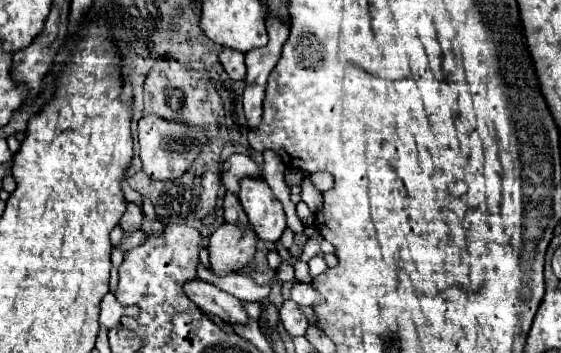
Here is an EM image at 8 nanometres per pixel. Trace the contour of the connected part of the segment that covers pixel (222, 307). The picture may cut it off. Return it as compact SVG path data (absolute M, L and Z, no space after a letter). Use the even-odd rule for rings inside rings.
M204 280L186 282L184 292L200 310L204 310L208 314L214 314L222 320L230 320L234 324L248 322L248 314L244 312L240 300L226 294L224 290L216 288L210 282L204 282Z

